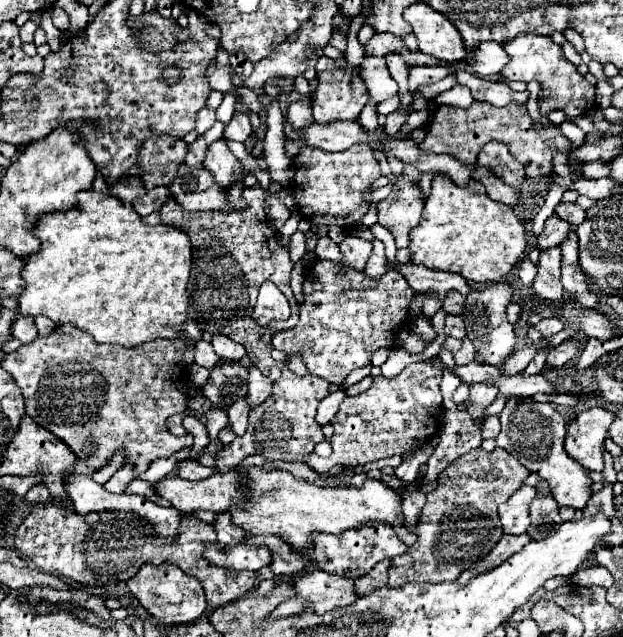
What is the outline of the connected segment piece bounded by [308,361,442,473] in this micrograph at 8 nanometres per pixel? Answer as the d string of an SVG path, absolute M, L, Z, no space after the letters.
M420 361L420 363L410 363L404 367L404 371L392 379L386 379L382 375L374 377L374 383L370 389L360 393L358 397L346 397L330 421L334 427L334 433L330 437L332 443L332 455L328 459L324 457L308 457L308 465L314 467L316 473L326 473L334 465L364 465L382 457L392 457L392 455L404 455L408 451L420 449L426 445L442 425L442 395L440 395L440 379L442 379L442 369L434 365L432 361Z

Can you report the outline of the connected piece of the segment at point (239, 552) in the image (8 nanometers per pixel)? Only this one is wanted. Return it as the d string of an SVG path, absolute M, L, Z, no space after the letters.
M208 545L206 551L208 561L220 565L220 567L232 567L236 571L260 571L262 567L268 567L272 563L272 553L266 545L236 545L228 547L226 551L218 551L214 545Z

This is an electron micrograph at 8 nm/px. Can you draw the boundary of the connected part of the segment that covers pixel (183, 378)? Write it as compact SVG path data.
M62 325L56 327L50 337L38 337L34 343L20 345L14 353L8 353L8 357L2 361L2 367L22 389L26 413L36 419L38 425L56 433L58 439L64 441L74 453L76 463L70 469L72 473L92 475L94 471L106 467L114 453L122 449L124 463L134 465L140 475L154 459L170 457L176 451L190 447L190 433L184 437L174 437L166 429L166 419L186 409L184 389L188 385L188 371L184 349L188 349L188 343L182 339L156 339L132 349L124 349L120 345L100 345L74 325Z

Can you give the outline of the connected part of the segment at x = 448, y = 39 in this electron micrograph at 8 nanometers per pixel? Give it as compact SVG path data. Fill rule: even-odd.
M418 1L404 11L404 19L412 25L418 39L418 49L422 53L432 55L448 65L466 59L460 33L456 33L456 27L442 13L434 13L428 9L428 5Z

